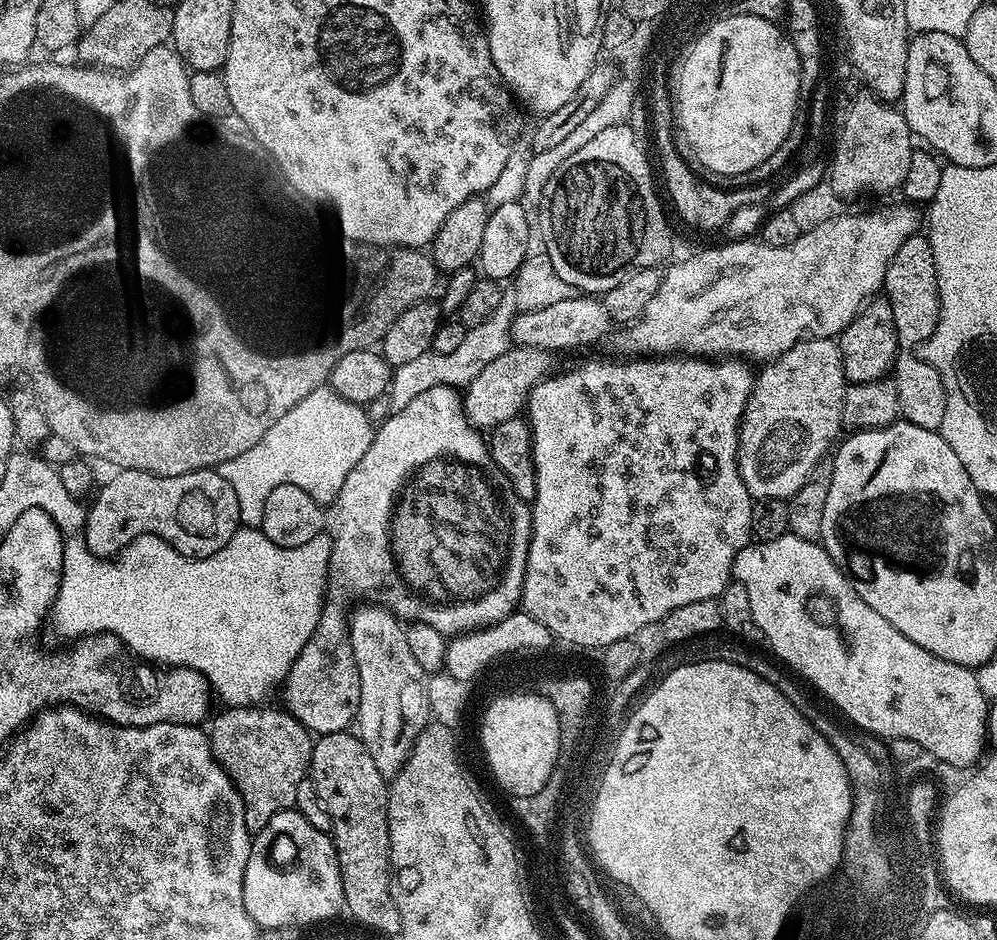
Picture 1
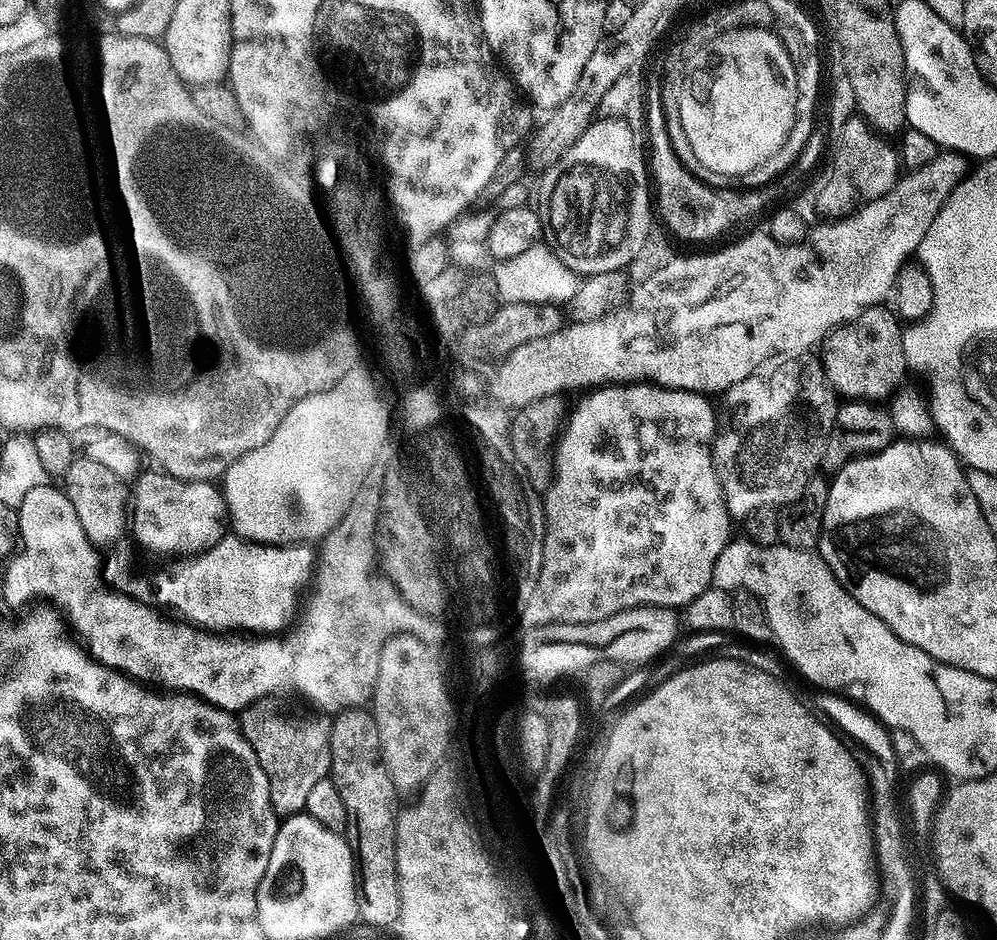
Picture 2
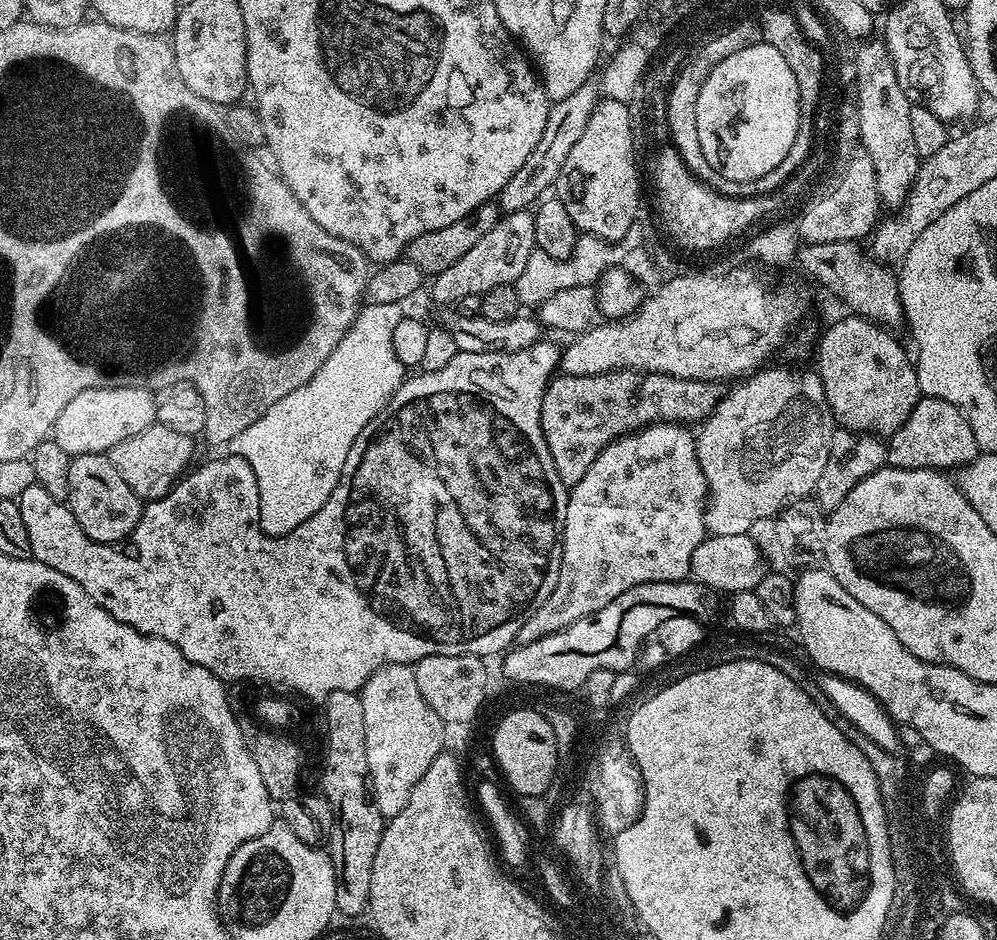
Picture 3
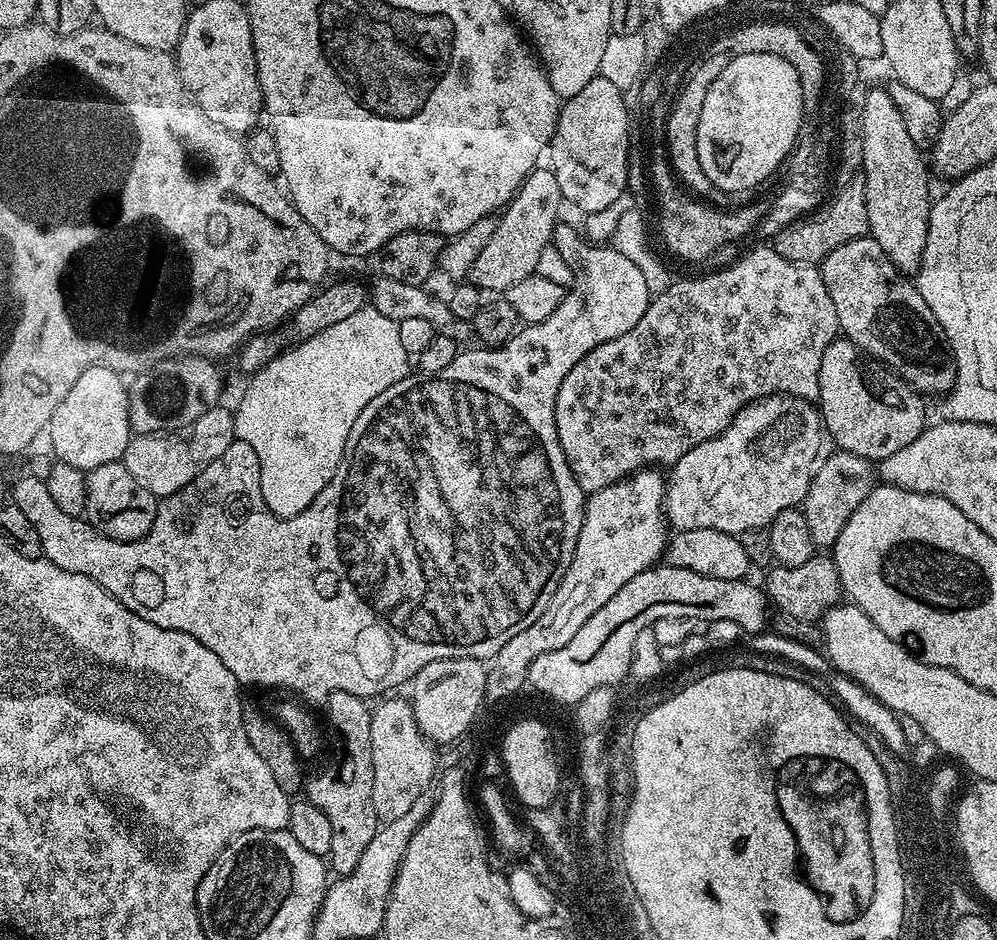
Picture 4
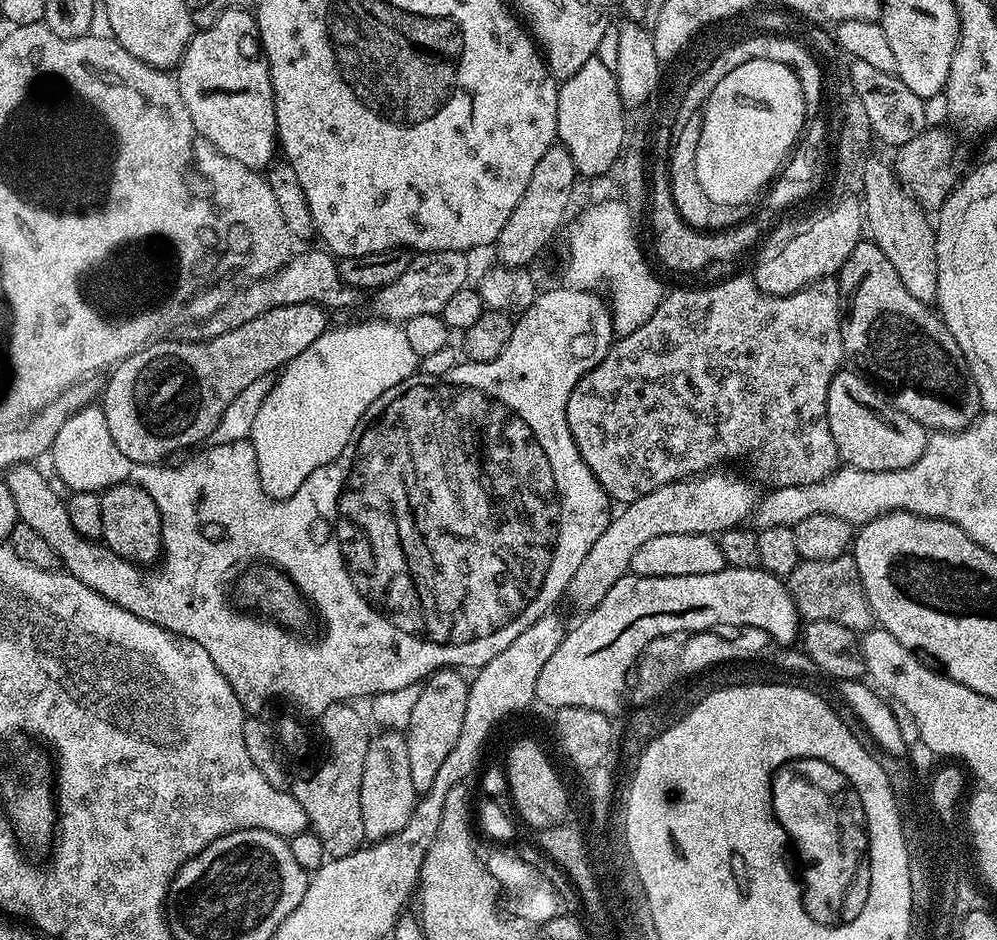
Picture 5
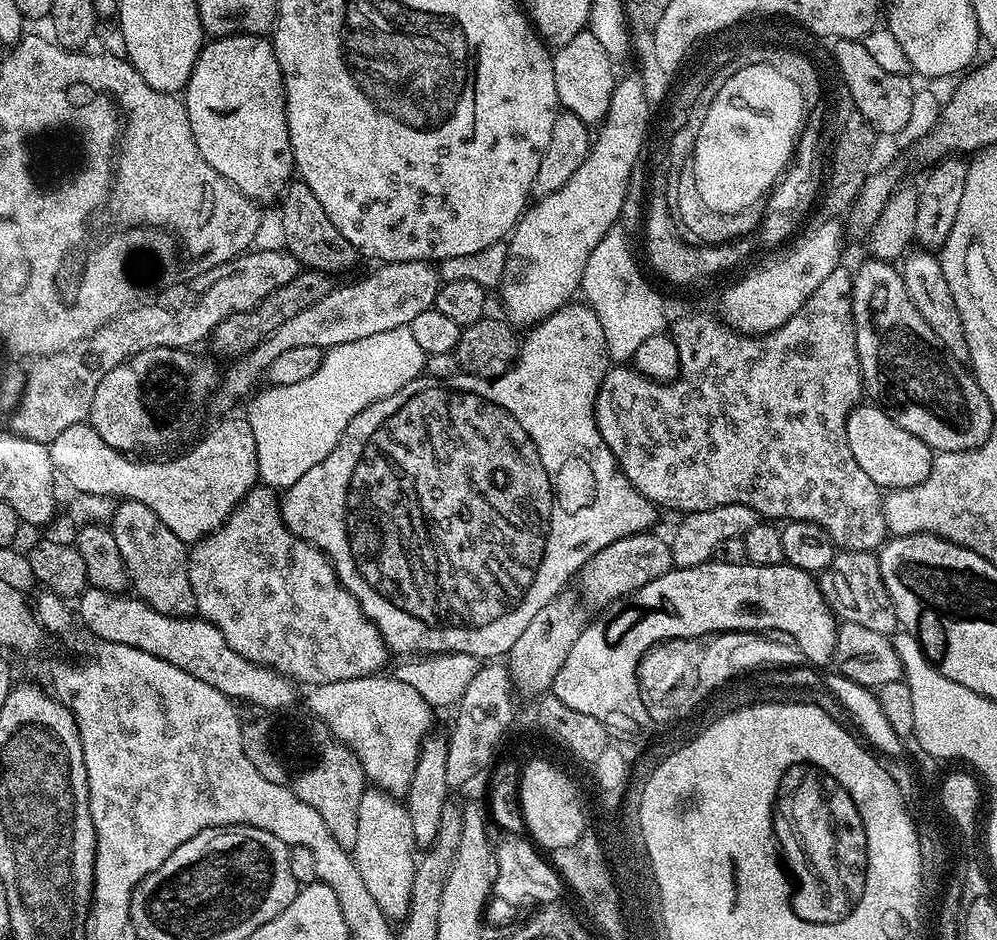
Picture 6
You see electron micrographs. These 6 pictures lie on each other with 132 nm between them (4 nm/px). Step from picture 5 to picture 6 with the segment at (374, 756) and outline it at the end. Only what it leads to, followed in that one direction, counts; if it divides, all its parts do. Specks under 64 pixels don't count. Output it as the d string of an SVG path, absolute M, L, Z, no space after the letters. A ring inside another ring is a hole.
M365 787L362 802L358 802L358 842L354 842L350 851L374 902L378 902L389 921L403 920L410 904L410 886L414 884L418 845L407 808L391 792Z

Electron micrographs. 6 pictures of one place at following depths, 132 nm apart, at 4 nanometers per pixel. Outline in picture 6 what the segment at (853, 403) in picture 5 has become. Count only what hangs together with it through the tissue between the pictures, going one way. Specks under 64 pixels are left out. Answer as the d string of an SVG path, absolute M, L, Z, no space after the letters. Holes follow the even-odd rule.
M875 403L857 404L846 422L846 438L858 466L862 466L870 482L882 490L918 486L918 482L926 482L930 474L934 455L932 448L926 446L922 438L914 438L910 430L902 430L902 426L898 426L898 422L894 422L887 411Z

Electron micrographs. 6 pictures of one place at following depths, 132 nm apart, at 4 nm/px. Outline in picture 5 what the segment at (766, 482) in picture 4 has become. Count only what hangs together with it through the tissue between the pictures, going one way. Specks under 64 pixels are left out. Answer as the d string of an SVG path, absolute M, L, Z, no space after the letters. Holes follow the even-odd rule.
M713 470L687 480L675 480L623 505L620 513L609 519L598 542L590 546L582 558L582 566L574 570L574 578L568 583L567 599L581 604L584 610L599 608L610 586L629 571L628 563L634 550L650 542L650 538L659 538L661 534L719 534L727 528L743 525L756 508L758 493L752 489L751 479L743 480L732 472L724 471L728 470Z

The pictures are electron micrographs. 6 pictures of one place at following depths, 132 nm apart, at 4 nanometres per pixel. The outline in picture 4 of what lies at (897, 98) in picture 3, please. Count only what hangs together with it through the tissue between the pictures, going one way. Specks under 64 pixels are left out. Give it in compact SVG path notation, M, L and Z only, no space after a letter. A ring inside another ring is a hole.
M887 87L868 88L865 91L865 104L862 106L861 116L861 142L862 142L862 158L865 166L865 190L866 190L866 218L868 219L868 235L874 242L878 242L878 246L882 246L882 250L886 250L886 258L890 258L890 262L894 262L894 266L899 272L905 274L914 274L919 270L922 262L922 250L926 250L926 230L928 229L928 219L930 218L930 210L932 209L933 197L928 196L928 172L930 176L930 168L922 157L922 149L914 142L914 138L910 138L906 126L902 123L902 114L898 114L898 108L894 106L894 102L890 98Z

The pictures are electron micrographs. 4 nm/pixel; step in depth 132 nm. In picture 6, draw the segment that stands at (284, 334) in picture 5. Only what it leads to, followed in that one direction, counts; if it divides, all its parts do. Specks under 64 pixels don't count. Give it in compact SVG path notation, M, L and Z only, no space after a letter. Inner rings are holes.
M151 348L114 366L98 382L87 418L98 438L125 454L132 454L135 448L164 448L179 440L191 441L200 426L200 411L215 396L222 379L215 359L203 360L196 354L186 348Z

